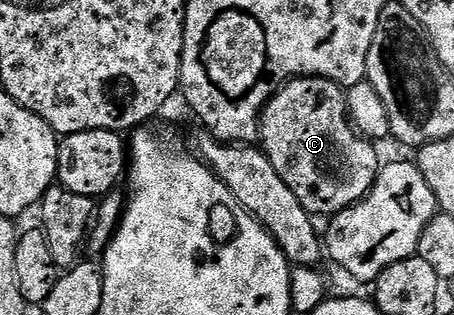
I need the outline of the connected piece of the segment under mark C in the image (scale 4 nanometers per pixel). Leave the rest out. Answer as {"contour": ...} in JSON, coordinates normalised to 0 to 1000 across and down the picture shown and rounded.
{"contour":[[[645,244],[610,279],[573,359],[568,460],[595,517],[604,517],[604,543],[621,556],[621,581],[656,619],[656,644],[689,683],[738,683],[784,651],[819,603],[841,533],[841,508],[828,489],[830,463],[786,419],[769,371],[760,286],[716,244]]]}

